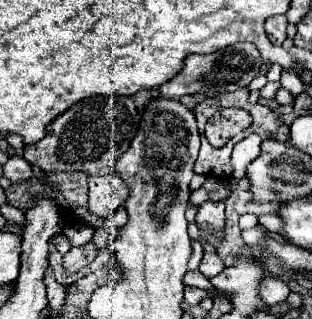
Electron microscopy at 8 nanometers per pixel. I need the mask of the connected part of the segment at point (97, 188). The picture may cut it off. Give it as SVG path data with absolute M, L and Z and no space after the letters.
M89 176L89 212L109 218L129 196L129 188L117 176Z

